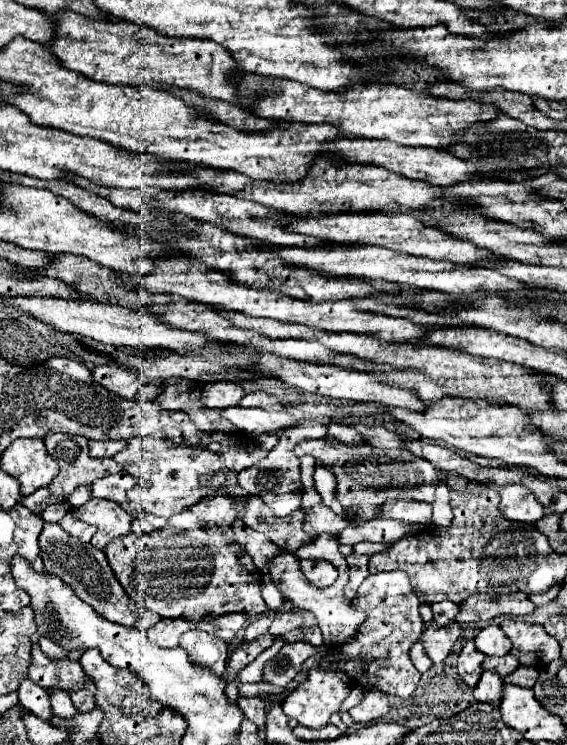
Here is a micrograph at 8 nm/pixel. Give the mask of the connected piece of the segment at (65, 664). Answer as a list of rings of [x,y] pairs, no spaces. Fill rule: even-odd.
[[[38,643],[32,645],[32,665],[28,671],[28,677],[38,683],[40,687],[58,687],[64,691],[80,691],[88,677],[82,671],[78,661],[50,661],[38,647]]]

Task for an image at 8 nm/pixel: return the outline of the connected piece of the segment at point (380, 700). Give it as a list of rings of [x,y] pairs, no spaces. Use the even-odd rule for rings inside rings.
[[[366,691],[362,703],[352,707],[348,713],[356,723],[372,723],[388,713],[388,695],[382,691]]]

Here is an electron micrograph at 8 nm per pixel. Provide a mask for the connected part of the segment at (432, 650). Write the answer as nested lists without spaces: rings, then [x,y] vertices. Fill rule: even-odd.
[[[452,625],[452,627],[428,627],[424,629],[424,633],[420,635],[420,643],[424,645],[426,655],[434,661],[434,663],[442,663],[444,657],[450,653],[452,645],[456,643],[456,639],[460,637],[462,627],[460,625]]]

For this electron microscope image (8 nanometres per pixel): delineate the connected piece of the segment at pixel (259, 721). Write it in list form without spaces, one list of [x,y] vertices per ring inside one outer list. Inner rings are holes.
[[[238,697],[238,707],[242,709],[242,713],[254,721],[258,727],[264,727],[266,719],[266,707],[262,703],[260,697],[254,697],[254,699],[248,699],[248,697]]]

